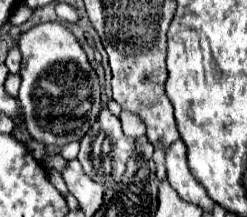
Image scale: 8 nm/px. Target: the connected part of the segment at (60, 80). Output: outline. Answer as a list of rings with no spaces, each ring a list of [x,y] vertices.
[[[44,22],[20,34],[18,48],[22,52],[22,86],[18,102],[24,110],[28,134],[48,148],[80,142],[102,110],[100,80],[92,70],[84,48],[60,22]]]

